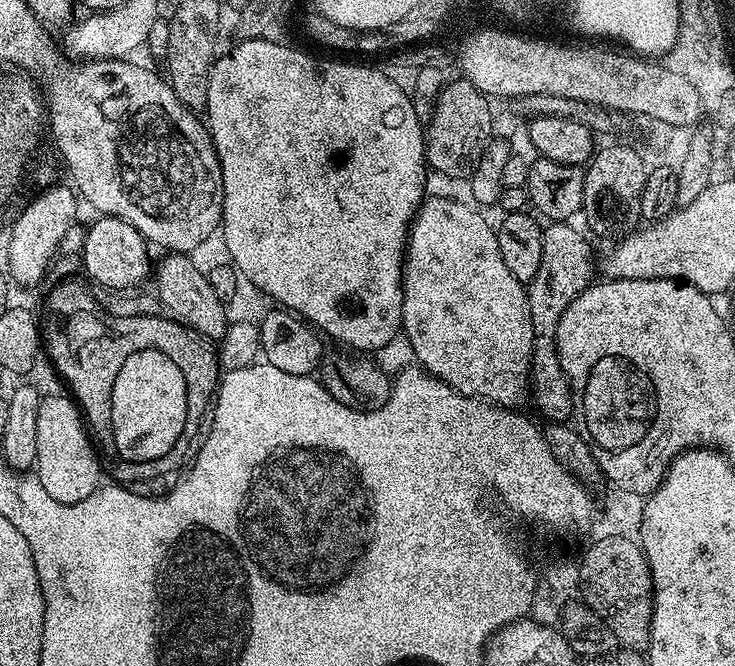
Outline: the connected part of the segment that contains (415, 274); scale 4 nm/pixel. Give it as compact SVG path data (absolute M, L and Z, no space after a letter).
M434 200L424 208L415 229L408 232L402 318L402 336L408 339L416 355L415 363L449 384L455 392L513 410L529 399L534 326L530 318L528 289L510 274L506 262L502 262L496 228L488 220L479 222L473 213L460 205L443 200Z

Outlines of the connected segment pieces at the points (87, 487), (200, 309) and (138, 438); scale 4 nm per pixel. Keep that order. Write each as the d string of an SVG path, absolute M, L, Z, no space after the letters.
M45 395L38 406L38 452L34 474L42 482L46 494L54 502L73 504L90 498L101 487L100 464L96 461L96 452L88 441L90 437L86 421L71 395Z
M173 252L171 254L164 254L161 256L164 256L164 257L161 258L160 265L158 265L157 268L155 265L155 268L154 268L154 280L155 280L155 276L156 276L156 292L157 293L155 292L155 295L158 297L158 300L159 300L158 295L160 295L160 300L162 303L164 303L163 311L165 313L167 313L167 315L171 316L172 319L178 321L178 323L182 323L186 327L194 329L195 332L197 332L198 334L207 336L209 340L211 340L213 342L219 341L221 339L221 337L224 335L224 333L227 331L227 329L229 328L229 325L230 325L230 317L228 318L228 312L226 309L224 309L224 308L227 308L225 301L221 300L220 295L218 295L217 292L214 290L214 286L208 280L207 275L204 275L203 272L199 271L197 269L197 267L194 266L194 262L191 260L191 258L188 254L185 254L182 252Z
M138 350L131 354L118 373L114 381L112 402L112 435L110 443L116 447L116 452L124 460L133 460L136 464L148 464L157 462L166 455L178 442L186 424L186 378L182 378L182 372L166 356L158 350Z

